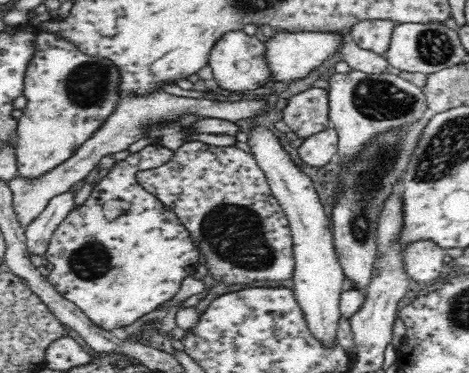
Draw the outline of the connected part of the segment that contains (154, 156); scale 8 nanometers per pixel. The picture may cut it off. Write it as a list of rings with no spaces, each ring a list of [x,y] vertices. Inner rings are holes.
[[[152,144],[129,155],[117,163],[111,171],[97,183],[91,194],[80,207],[76,207],[55,229],[43,255],[54,268],[48,273],[47,281],[58,293],[75,303],[98,327],[112,331],[132,325],[146,313],[154,311],[160,304],[172,299],[181,289],[182,282],[197,266],[200,251],[194,247],[191,233],[180,219],[154,194],[142,188],[137,181],[140,171],[162,167],[174,159],[174,151]],[[108,201],[126,201],[130,209],[120,213],[116,219],[108,221],[104,205]]]

